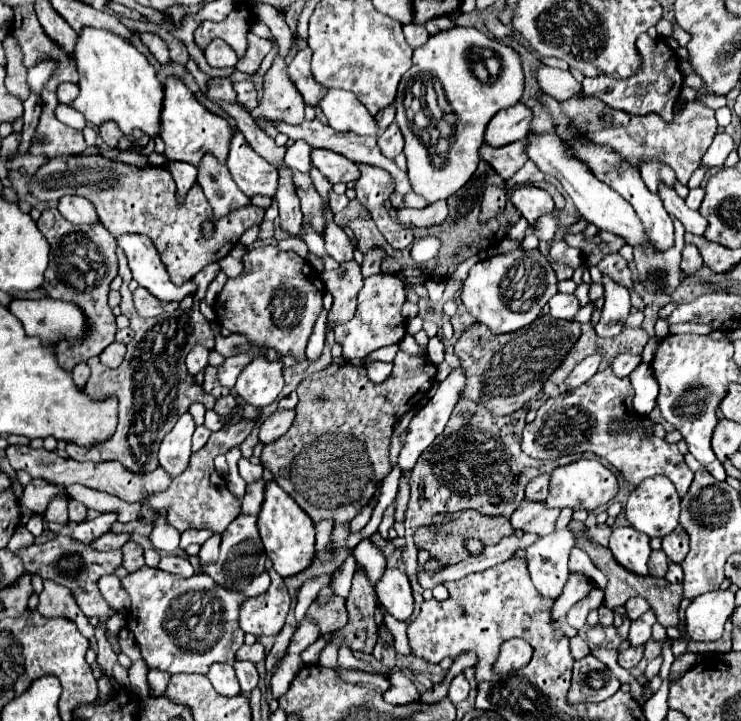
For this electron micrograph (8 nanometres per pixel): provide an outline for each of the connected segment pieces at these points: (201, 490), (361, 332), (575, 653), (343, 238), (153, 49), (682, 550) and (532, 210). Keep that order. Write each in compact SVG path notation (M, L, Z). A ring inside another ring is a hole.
M242 419L230 427L222 427L218 433L212 433L208 443L198 453L192 453L188 469L182 475L174 477L172 485L166 491L156 493L148 499L148 503L156 509L168 507L168 515L166 515L168 525L176 527L178 531L212 529L216 533L222 533L232 523L232 519L236 519L240 515L240 499L230 493L226 479L220 473L216 473L214 459L216 459L216 455L228 453L230 449L238 447L248 437L248 433L252 431L254 425L256 425L254 421Z
M386 273L364 279L364 287L358 293L356 315L348 323L338 323L334 327L334 335L336 335L336 341L342 345L344 359L348 359L348 361L350 359L366 359L372 351L402 341L402 337L406 335L406 327L404 327L406 319L402 317L402 305L406 301L404 286L404 282L396 275ZM374 295L378 299L374 299Z
M572 637L570 639L570 651L572 651L572 657L574 659L582 659L584 655L588 655L588 643L584 641L584 639L580 639L580 637Z
M328 219L328 223L326 223L324 241L326 241L326 251L328 251L338 263L354 259L354 245L352 245L352 241L350 241L348 235L344 233L344 229L338 227L332 219Z
M142 33L140 39L142 39L142 43L150 49L150 53L158 59L160 65L168 65L168 63L172 61L170 55L168 55L168 47L166 47L166 43L164 43L158 35L154 35L154 33Z
M676 527L670 535L662 537L662 551L672 563L682 563L688 553L688 535L684 535L682 527Z
M534 185L516 187L512 191L510 199L520 209L520 213L524 215L524 219L528 223L536 223L540 215L546 215L546 213L550 213L554 209L552 197L544 189L538 189Z

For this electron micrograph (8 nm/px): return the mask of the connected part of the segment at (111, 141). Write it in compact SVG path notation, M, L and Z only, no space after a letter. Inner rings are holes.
M104 123L104 125L100 125L100 129L98 129L98 133L100 133L100 137L102 137L102 141L108 145L108 147L112 147L112 149L118 149L118 141L122 139L122 131L116 127L116 123Z

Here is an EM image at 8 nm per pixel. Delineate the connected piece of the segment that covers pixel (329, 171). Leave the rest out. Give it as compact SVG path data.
M312 149L310 157L312 157L312 163L330 179L330 183L350 183L360 177L358 167L350 159L344 159L334 151Z

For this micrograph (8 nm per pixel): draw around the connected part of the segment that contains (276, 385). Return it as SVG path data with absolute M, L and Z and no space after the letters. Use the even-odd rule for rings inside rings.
M258 357L250 365L246 365L236 381L238 395L256 409L272 405L278 399L282 387L282 365L266 361L264 357Z

